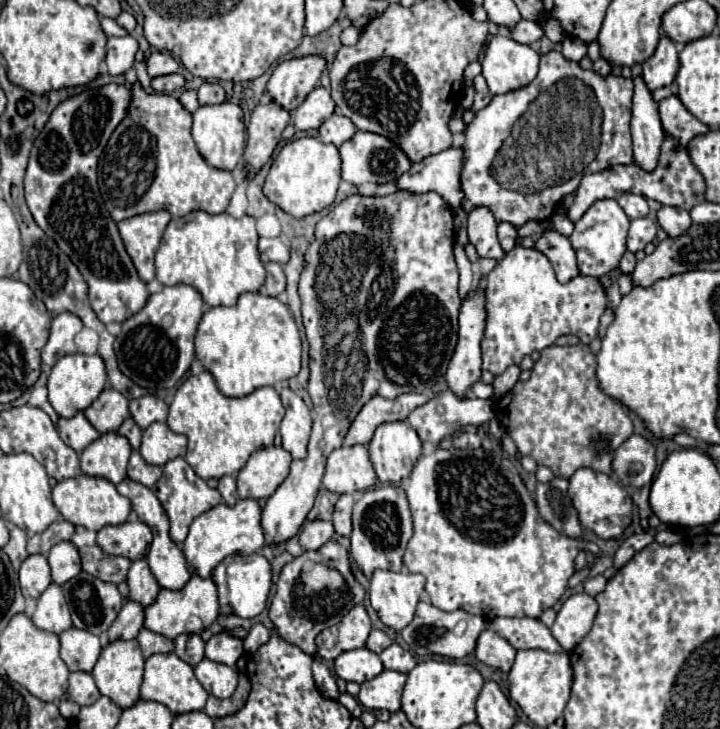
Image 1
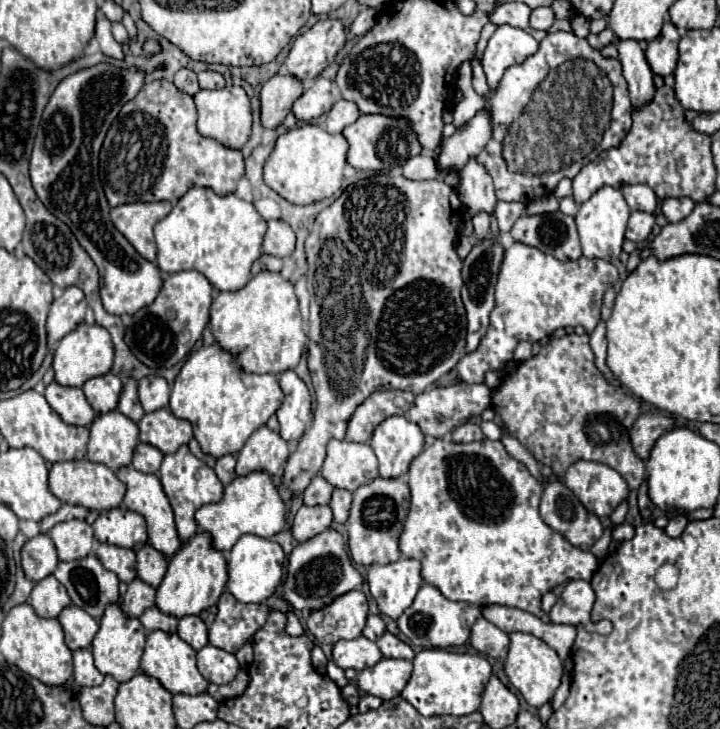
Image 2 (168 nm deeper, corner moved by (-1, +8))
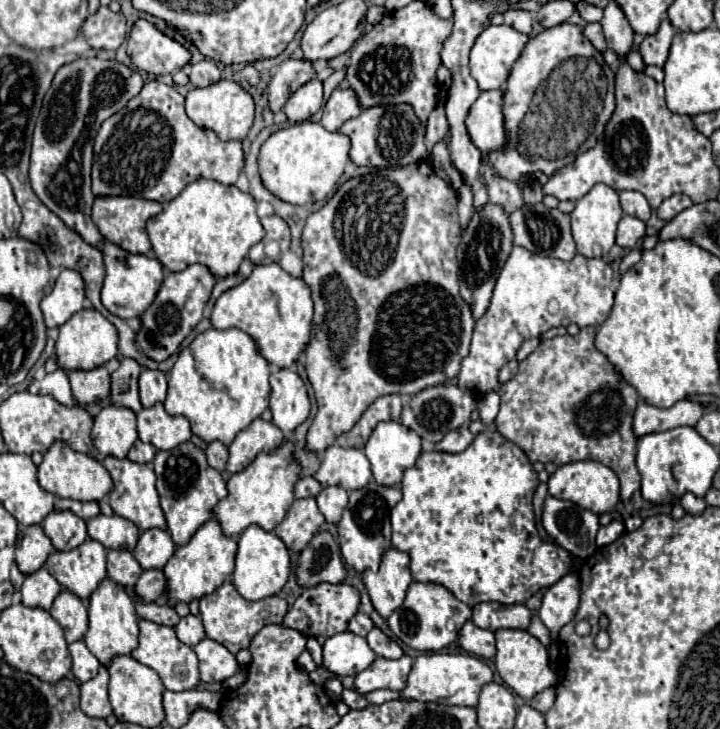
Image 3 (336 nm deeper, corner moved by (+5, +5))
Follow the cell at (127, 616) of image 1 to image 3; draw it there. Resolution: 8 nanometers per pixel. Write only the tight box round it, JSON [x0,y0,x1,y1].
[136,569,166,601]

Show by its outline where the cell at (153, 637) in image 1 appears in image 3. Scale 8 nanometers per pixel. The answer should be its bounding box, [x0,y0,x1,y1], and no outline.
[132,595,180,627]

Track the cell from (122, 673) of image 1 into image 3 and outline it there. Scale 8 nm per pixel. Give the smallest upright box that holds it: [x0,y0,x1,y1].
[84,577,138,665]

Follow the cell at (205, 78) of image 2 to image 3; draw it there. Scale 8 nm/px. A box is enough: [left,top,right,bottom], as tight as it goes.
[190,61,220,87]

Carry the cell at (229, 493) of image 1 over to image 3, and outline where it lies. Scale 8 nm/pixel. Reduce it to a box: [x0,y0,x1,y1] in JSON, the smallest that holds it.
[206,441,228,471]

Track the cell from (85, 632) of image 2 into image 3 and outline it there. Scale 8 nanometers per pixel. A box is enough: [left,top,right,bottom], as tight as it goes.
[50,589,88,643]

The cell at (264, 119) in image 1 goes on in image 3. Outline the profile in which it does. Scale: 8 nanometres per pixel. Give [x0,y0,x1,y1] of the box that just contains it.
[268,59,314,113]

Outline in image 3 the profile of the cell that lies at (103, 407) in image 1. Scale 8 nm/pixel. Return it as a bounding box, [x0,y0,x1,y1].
[68,365,110,405]

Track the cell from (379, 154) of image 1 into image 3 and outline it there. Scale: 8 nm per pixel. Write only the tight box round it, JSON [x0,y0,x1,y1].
[340,105,428,167]

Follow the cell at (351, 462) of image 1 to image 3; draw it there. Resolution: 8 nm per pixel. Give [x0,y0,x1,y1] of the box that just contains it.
[314,445,372,491]

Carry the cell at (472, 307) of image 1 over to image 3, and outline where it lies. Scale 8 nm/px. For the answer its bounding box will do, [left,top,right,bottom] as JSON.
[458,203,512,319]

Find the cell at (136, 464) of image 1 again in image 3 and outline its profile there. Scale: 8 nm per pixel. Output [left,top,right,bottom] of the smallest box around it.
[128,439,156,463]

